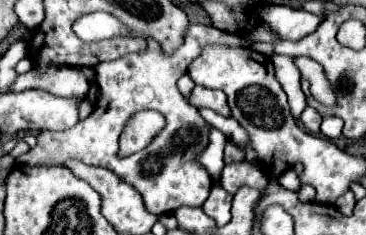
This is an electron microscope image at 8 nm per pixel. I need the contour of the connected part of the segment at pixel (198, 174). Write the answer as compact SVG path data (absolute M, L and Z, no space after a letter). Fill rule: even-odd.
M188 25L184 43L172 55L166 55L160 45L148 45L148 49L140 53L128 53L120 59L96 65L96 85L100 89L98 101L102 103L96 103L94 111L84 121L80 121L76 129L68 129L68 133L40 133L38 145L18 161L26 165L62 165L68 157L72 157L88 165L106 167L118 173L122 181L130 183L144 197L144 207L154 215L172 213L172 209L178 209L180 205L202 207L210 195L212 183L210 175L196 163L196 157L208 145L208 123L200 117L196 107L188 105L188 101L178 91L176 81L186 73L192 59L196 59L200 49L208 43L244 45L240 35L230 35L208 25ZM140 109L160 111L168 125L146 149L130 157L118 157L118 137L122 133L124 121Z

